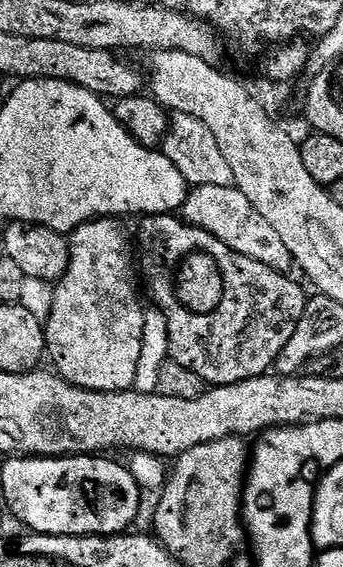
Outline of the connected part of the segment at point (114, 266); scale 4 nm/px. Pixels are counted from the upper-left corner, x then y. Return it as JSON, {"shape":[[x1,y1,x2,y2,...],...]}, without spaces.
{"shape":[[100,217,89,220,83,226,71,233,69,241,68,269,64,271,64,277,55,285,53,310,46,321,46,352,53,360,55,371,70,381,74,386,94,390,95,392,126,392,134,385,134,374,138,370,138,354,142,354,142,330,144,329,145,305,140,305,140,292,136,289,136,276,138,268,134,253,134,244,130,242,130,234,125,224,117,217]]}

